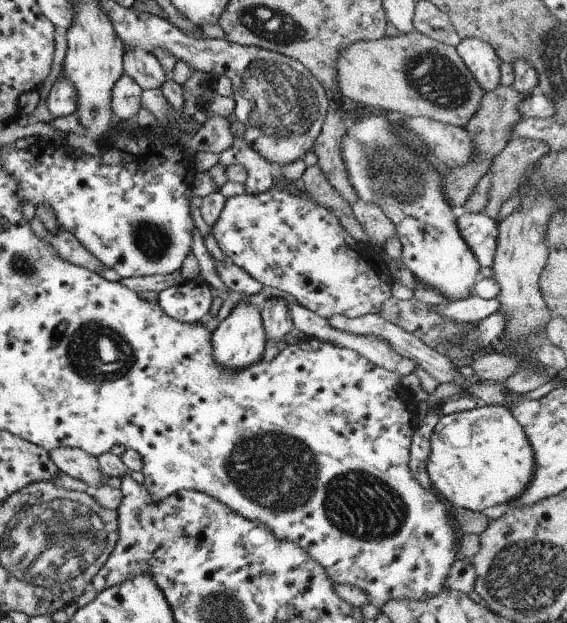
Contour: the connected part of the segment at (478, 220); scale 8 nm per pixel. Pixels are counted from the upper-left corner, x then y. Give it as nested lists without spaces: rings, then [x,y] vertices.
[[[461,211],[455,219],[457,232],[463,242],[473,252],[479,266],[493,266],[493,257],[497,246],[497,226],[499,222],[485,213],[469,214]]]

